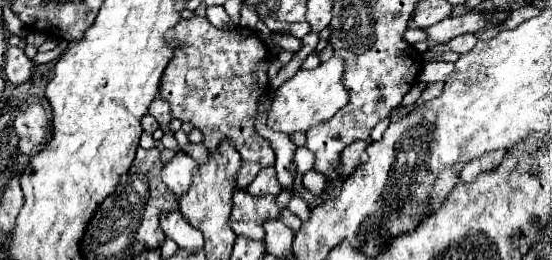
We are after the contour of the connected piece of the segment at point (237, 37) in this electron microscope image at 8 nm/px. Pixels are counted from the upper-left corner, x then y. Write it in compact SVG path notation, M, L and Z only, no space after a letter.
M203 17L181 19L181 23L167 33L167 41L175 45L175 55L159 83L161 99L169 103L175 119L189 121L201 131L203 145L209 151L215 151L223 139L235 143L243 161L237 187L247 189L261 169L275 165L275 153L269 141L255 131L257 103L269 87L267 47L253 29L215 29Z

